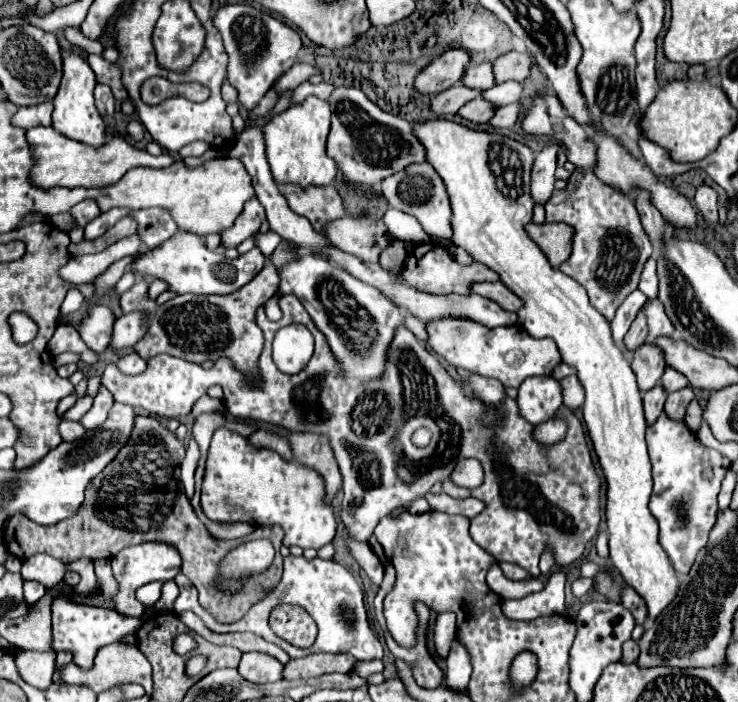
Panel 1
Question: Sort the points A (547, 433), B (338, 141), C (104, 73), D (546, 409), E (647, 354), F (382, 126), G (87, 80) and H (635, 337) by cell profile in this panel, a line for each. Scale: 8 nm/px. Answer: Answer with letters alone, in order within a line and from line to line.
A
B F
C
D
E
G
H

